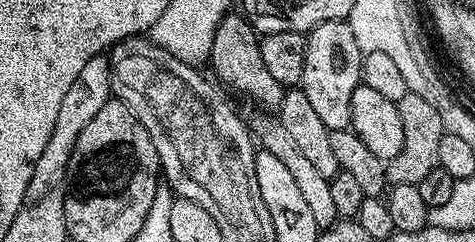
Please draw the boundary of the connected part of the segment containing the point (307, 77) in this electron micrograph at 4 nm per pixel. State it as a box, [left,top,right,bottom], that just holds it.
[299,20,362,130]

